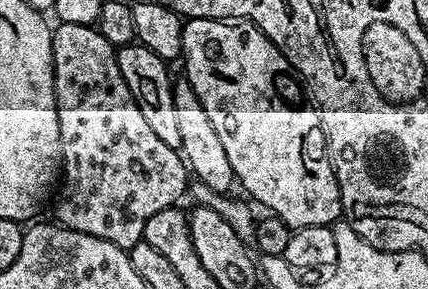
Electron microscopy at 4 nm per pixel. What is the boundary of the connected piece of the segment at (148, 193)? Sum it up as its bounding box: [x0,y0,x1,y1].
[52,23,188,249]

